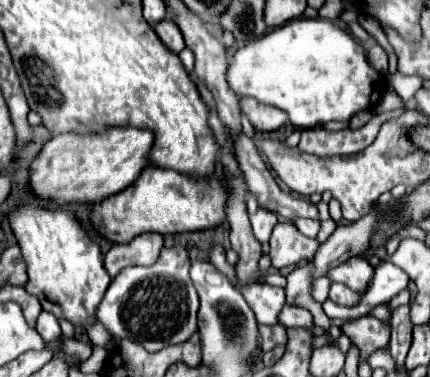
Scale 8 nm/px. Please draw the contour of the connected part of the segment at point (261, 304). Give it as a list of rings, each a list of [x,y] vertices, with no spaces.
[[[260,284],[254,288],[240,288],[244,294],[248,306],[252,308],[258,322],[272,322],[278,324],[278,312],[286,303],[285,291],[283,288]]]

